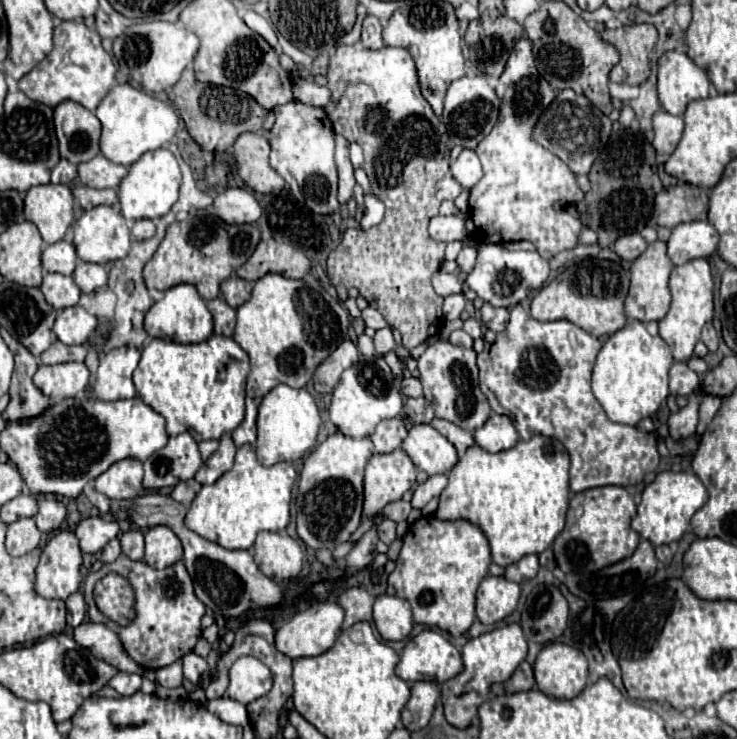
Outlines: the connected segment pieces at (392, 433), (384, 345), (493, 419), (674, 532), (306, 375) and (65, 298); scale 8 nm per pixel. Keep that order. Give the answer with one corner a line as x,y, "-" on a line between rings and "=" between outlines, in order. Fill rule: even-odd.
394,417
394,419
386,419
382,421
376,431
370,435
374,447
378,453
390,453
394,451
396,447
402,445
402,441
406,439
406,427
402,423
400,417
=
384,327
384,329
376,331
376,335
374,335
374,347
376,347
378,355
386,355
388,351
392,351
396,347
396,341
394,341
394,335
392,335
390,327
=
492,413
490,419
480,429
474,431
474,439
482,449
490,453
498,453
514,447
520,437
514,423
506,415
=
662,471
642,491
642,503
640,503
642,515
632,519
632,527
638,535
648,539
652,545
668,545
684,535
692,515
706,503
706,499
708,493
702,481
698,479
698,475
684,471
=
268,273
256,281
250,301
238,307
238,323
234,331
234,341
250,355
250,375
246,393
252,399
262,399
270,389
278,383
286,383
290,387
304,387
316,367
346,339
348,333
348,313
340,305
340,299
332,297
326,289
318,285
318,291
308,287
304,281
286,279
276,273
=
46,273
44,281
40,285
46,301
54,307
54,309
66,309
72,305
78,305
80,299
80,289
74,283
72,277
68,275
58,275
58,273

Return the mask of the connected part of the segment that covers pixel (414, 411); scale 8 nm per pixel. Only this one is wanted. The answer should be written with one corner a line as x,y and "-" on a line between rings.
424,397
408,399
406,401
406,413
414,423
430,423
434,419
434,409
432,409
430,401
426,401

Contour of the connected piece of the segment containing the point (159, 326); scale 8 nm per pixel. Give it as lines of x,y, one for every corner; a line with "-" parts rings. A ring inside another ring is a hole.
186,283
168,289
164,299
160,299
150,307
144,319
144,327
150,337
160,337
176,343
200,343
214,333
212,313
208,311
206,301
198,295
194,285
186,285

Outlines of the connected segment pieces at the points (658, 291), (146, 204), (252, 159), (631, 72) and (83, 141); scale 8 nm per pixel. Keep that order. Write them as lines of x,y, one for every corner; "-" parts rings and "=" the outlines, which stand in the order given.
654,241
648,245
648,249
632,263
630,267
630,291
626,297
626,315
632,319
638,319
642,323
648,321
660,321
668,309
670,309
670,289
668,289
668,277
672,271
672,261
666,255
666,243
=
156,149
156,151
148,151
148,153
144,153
144,155
142,155
142,157
140,157
140,159
138,159
134,165
130,165
128,175
124,177
124,181
122,181
122,183
120,183
120,187
118,187
118,203
116,203
116,205
112,205
112,207
118,207
118,211
120,211
121,215
126,217
126,225
128,225
128,229
130,229
130,246
132,245
132,225
138,221
136,219
156,219
156,217
166,215
166,213
172,209
172,205
178,201
178,189
180,189
180,181
182,181
182,171
180,171
180,167
178,167
176,157
174,157
174,155
168,151
168,149
=
242,133
234,143
238,173
256,193
278,193
284,189
284,179
270,167
268,153
270,143
258,133
=
630,25
620,29
604,29
602,39
620,51
620,63
612,69
612,81
640,85
650,75
648,53
658,41
654,25
=
62,101
54,109
53,121
62,157
70,163
86,163
100,153
100,121
80,103

